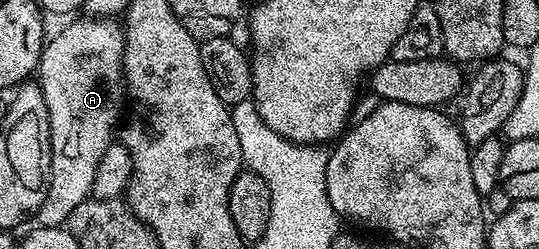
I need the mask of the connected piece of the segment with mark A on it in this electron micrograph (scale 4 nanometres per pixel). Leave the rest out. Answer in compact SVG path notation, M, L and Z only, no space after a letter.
M112 18L81 19L68 22L73 24L66 25L53 40L51 37L40 55L38 83L46 98L48 129L52 135L52 183L34 217L41 228L67 225L74 206L89 199L98 162L114 142L122 120L123 27Z

